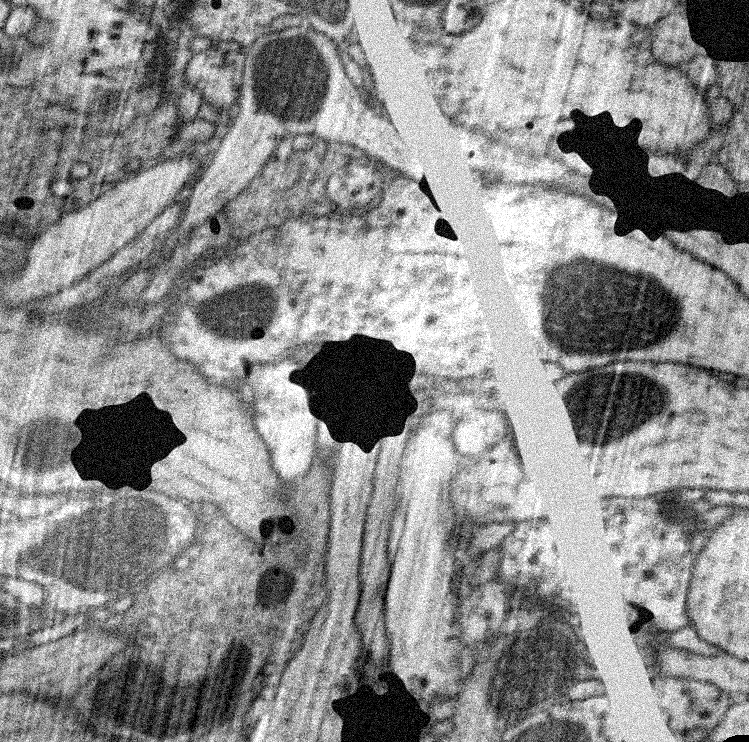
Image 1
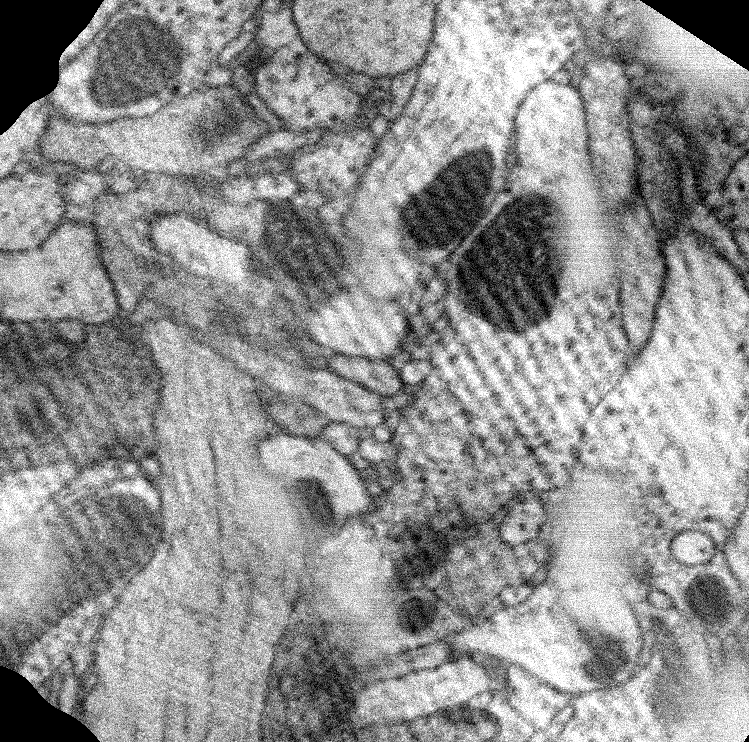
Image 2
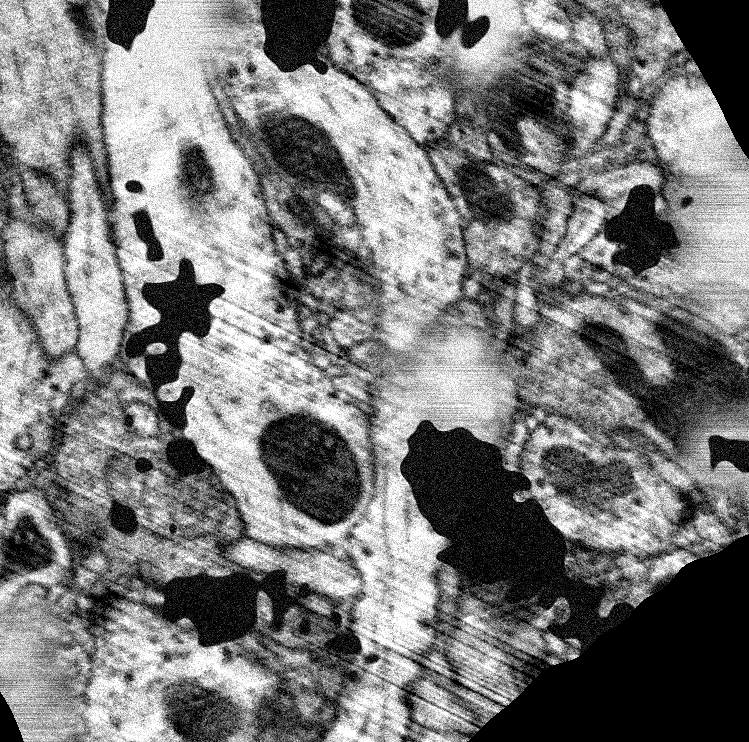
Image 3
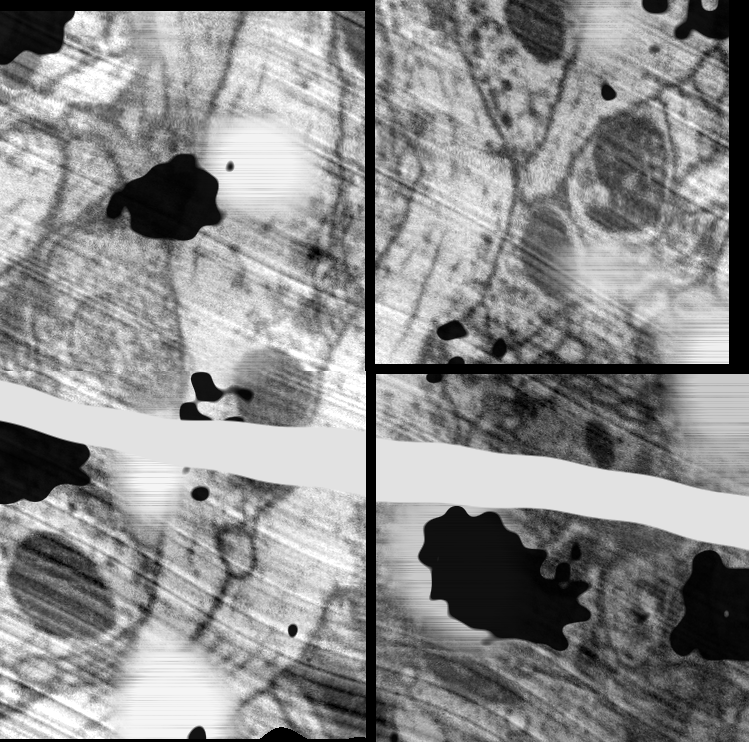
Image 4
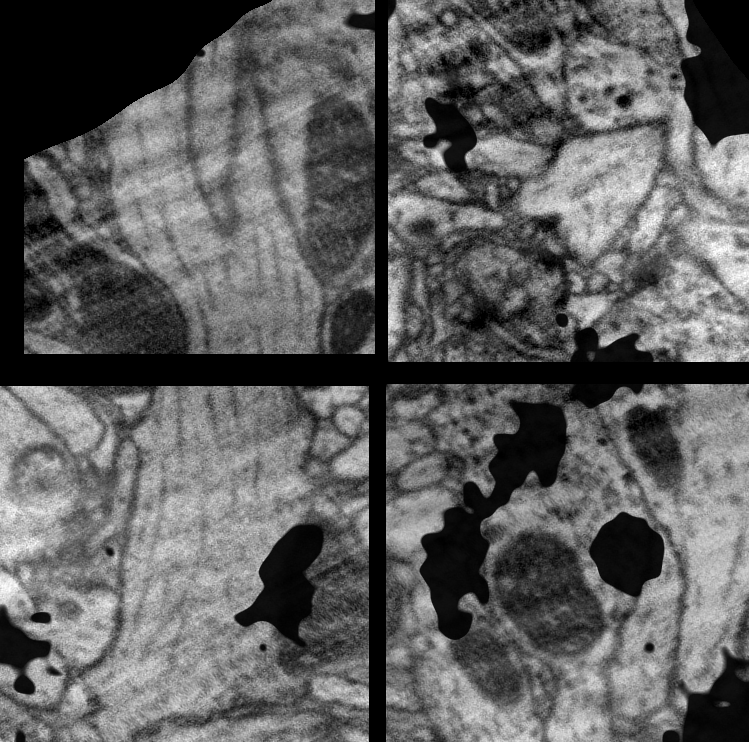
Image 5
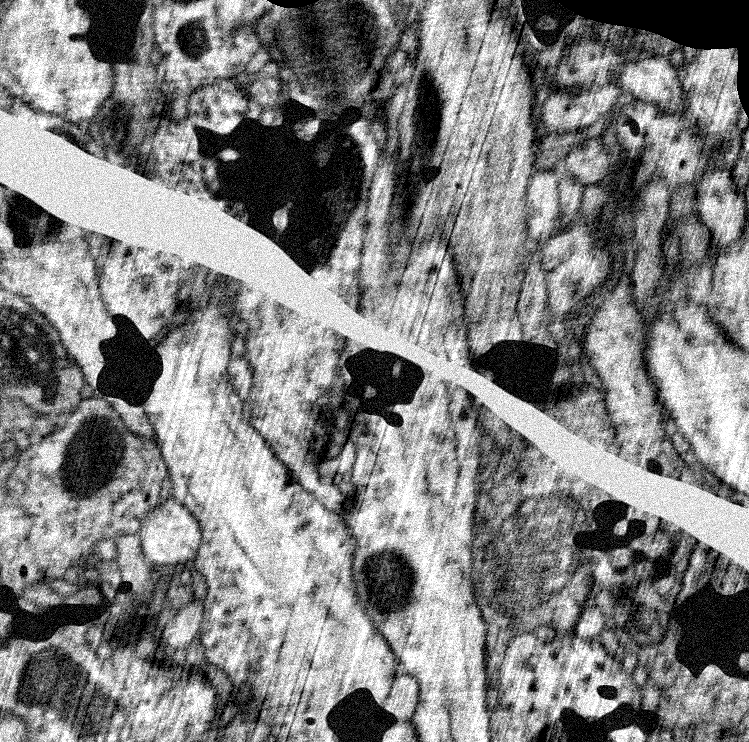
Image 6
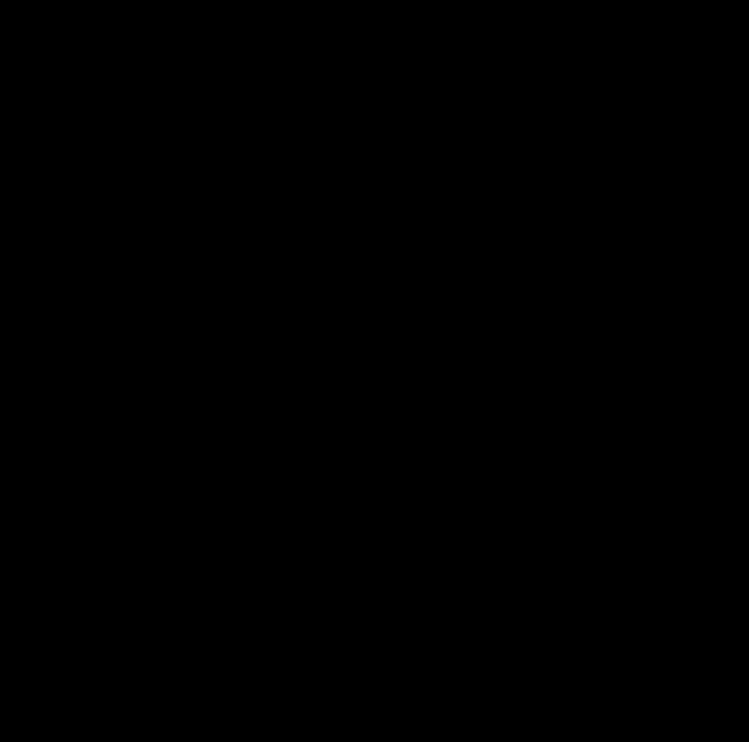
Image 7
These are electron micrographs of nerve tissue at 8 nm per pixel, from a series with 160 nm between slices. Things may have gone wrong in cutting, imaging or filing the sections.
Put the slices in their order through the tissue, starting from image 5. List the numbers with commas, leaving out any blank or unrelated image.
5, 2, 1, 3, 4, 6

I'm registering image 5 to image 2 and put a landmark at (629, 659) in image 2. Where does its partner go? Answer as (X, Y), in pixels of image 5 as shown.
(631, 167)

